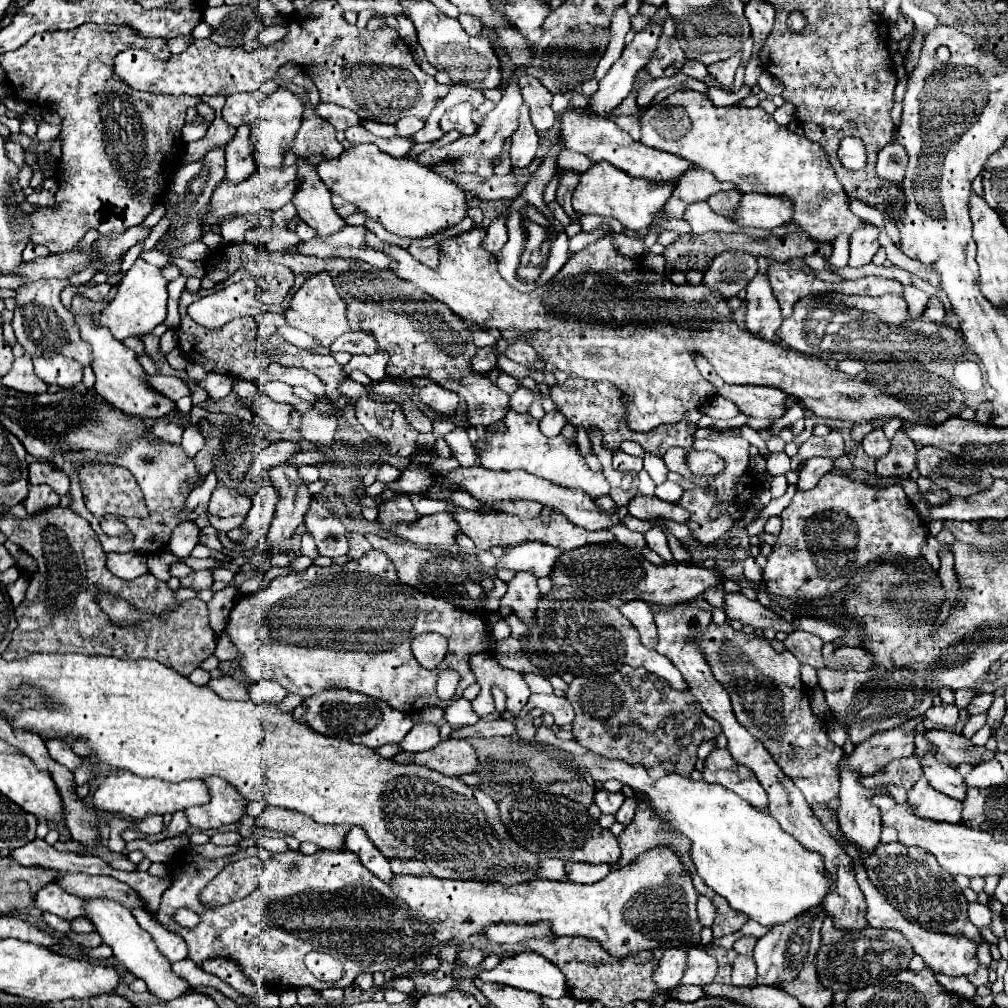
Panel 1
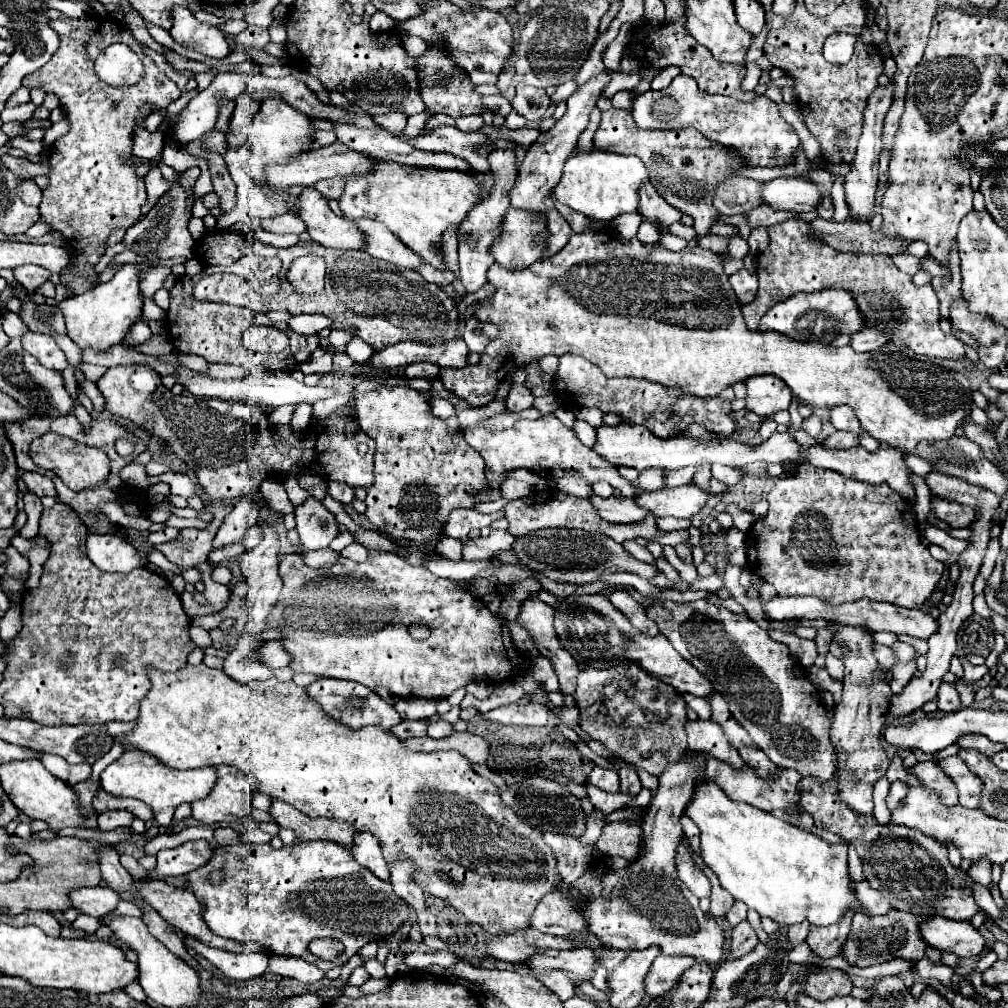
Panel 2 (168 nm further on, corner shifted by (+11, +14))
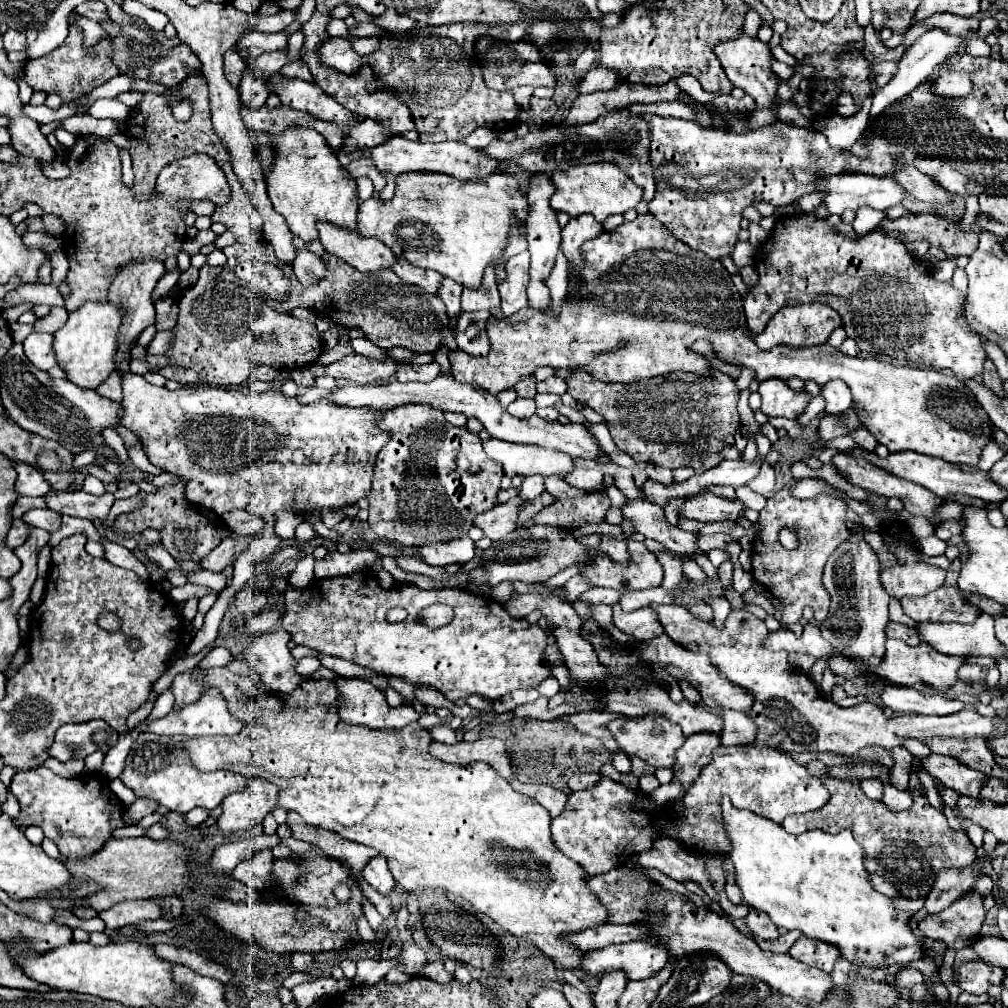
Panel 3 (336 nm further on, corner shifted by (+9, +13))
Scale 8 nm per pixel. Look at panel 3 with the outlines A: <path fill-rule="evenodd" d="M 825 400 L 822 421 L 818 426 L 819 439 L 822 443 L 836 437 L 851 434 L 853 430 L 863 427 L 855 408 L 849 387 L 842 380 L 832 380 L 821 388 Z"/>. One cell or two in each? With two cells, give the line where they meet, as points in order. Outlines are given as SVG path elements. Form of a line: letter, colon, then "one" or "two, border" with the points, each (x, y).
A: two, border (852, 408), (841, 414), (825, 414)

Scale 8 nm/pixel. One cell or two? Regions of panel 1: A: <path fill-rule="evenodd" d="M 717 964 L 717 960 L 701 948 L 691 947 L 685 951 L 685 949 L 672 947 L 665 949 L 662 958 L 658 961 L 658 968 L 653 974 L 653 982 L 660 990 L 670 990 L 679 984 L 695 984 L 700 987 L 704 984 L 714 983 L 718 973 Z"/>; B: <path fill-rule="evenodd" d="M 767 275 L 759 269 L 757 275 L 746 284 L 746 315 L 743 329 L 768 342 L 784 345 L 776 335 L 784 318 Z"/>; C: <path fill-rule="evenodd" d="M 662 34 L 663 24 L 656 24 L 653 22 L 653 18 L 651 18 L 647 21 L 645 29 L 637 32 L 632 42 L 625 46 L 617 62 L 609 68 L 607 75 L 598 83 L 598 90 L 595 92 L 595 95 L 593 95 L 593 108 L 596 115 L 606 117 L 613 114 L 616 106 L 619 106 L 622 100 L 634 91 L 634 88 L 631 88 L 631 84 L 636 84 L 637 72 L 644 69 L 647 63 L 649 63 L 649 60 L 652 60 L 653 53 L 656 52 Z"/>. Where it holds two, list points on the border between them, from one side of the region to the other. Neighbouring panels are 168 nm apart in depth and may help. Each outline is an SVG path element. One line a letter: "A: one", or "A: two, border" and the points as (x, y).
A: two, border (688, 951), (686, 967), (680, 978), (680, 983)
B: one
C: one

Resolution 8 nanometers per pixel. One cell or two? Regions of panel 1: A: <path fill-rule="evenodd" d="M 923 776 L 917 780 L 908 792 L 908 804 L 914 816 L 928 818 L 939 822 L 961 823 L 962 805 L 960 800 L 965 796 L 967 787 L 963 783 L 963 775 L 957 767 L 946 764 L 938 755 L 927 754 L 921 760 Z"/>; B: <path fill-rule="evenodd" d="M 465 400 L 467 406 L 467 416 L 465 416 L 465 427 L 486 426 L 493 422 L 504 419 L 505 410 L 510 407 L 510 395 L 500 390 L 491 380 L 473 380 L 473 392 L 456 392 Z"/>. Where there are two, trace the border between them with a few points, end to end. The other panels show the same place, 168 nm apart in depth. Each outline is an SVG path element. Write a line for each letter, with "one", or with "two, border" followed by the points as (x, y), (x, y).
A: two, border (924, 776), (926, 781), (938, 791), (959, 801)
B: one

